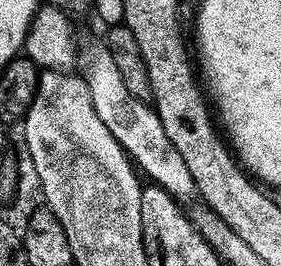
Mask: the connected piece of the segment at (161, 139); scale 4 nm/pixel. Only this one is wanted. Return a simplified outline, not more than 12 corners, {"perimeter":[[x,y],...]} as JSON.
{"perimeter":[[106,43],[82,49],[97,118],[150,183],[195,183],[161,118],[136,98]]}

